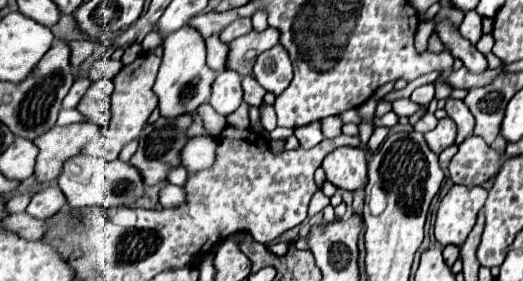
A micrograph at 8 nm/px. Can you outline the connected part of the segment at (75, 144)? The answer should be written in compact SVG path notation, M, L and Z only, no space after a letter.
M94 122L70 124L70 126L54 126L46 134L38 136L34 144L38 146L38 160L34 168L34 176L38 184L46 184L58 178L62 172L62 164L78 156L90 138L100 134L102 130L94 126Z

